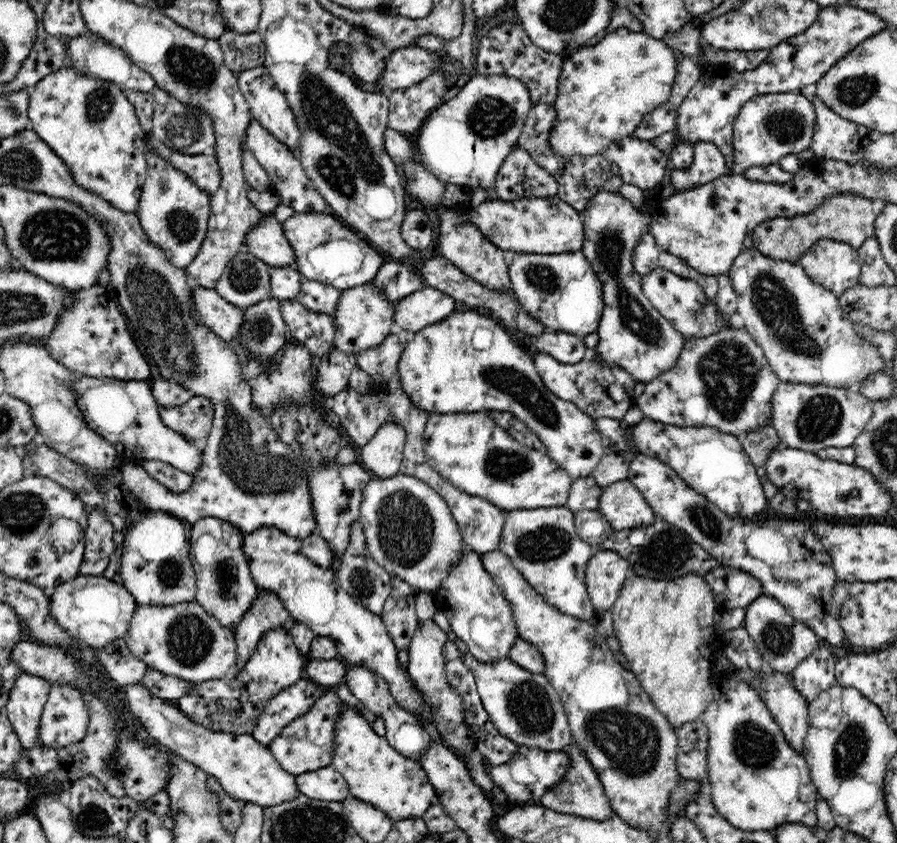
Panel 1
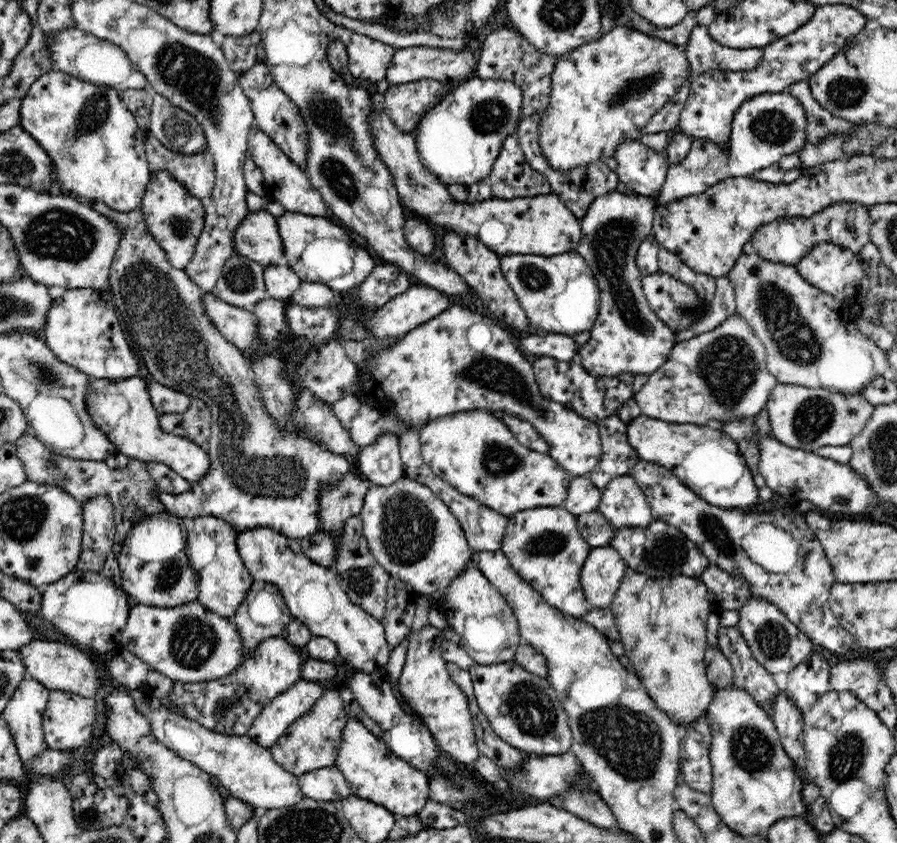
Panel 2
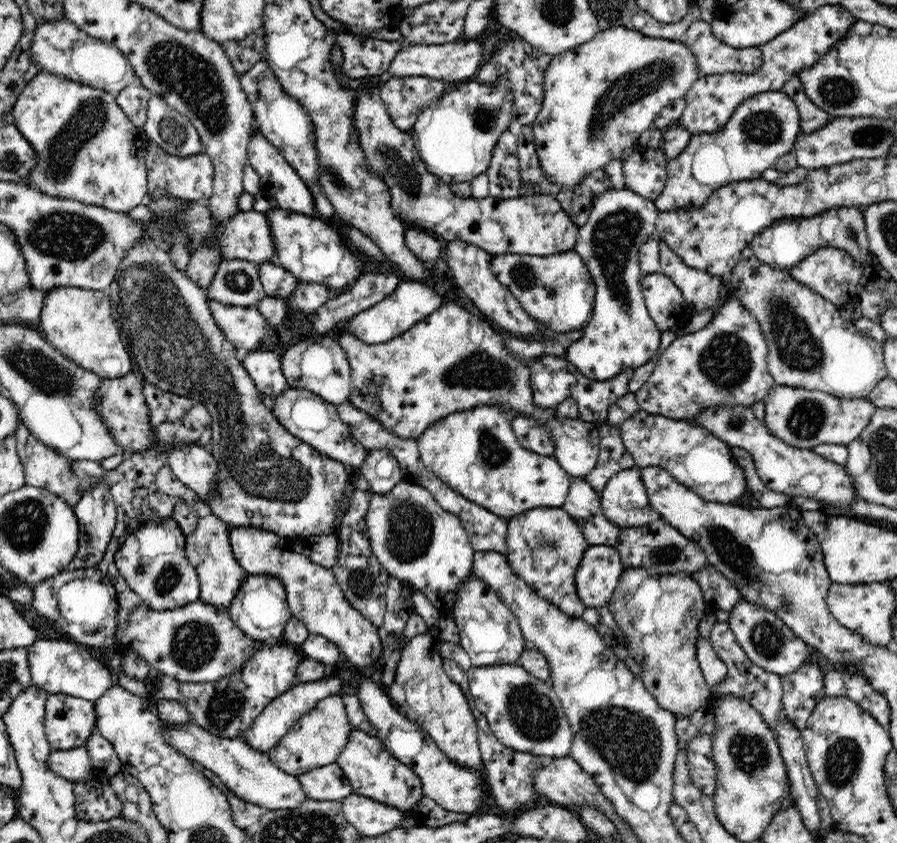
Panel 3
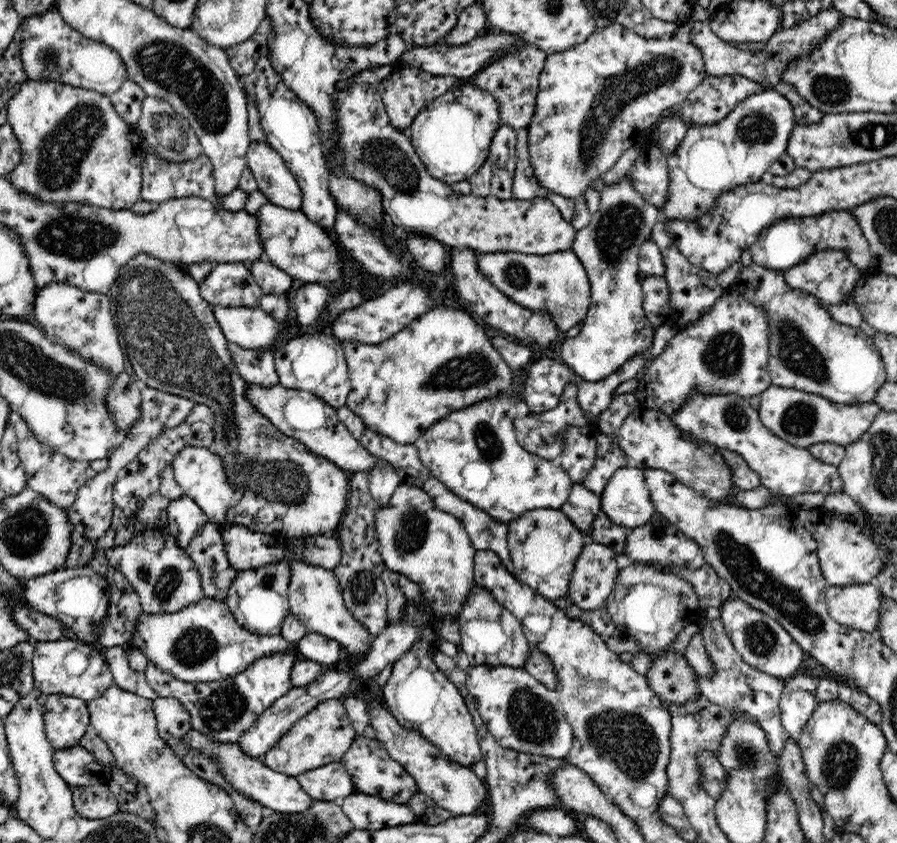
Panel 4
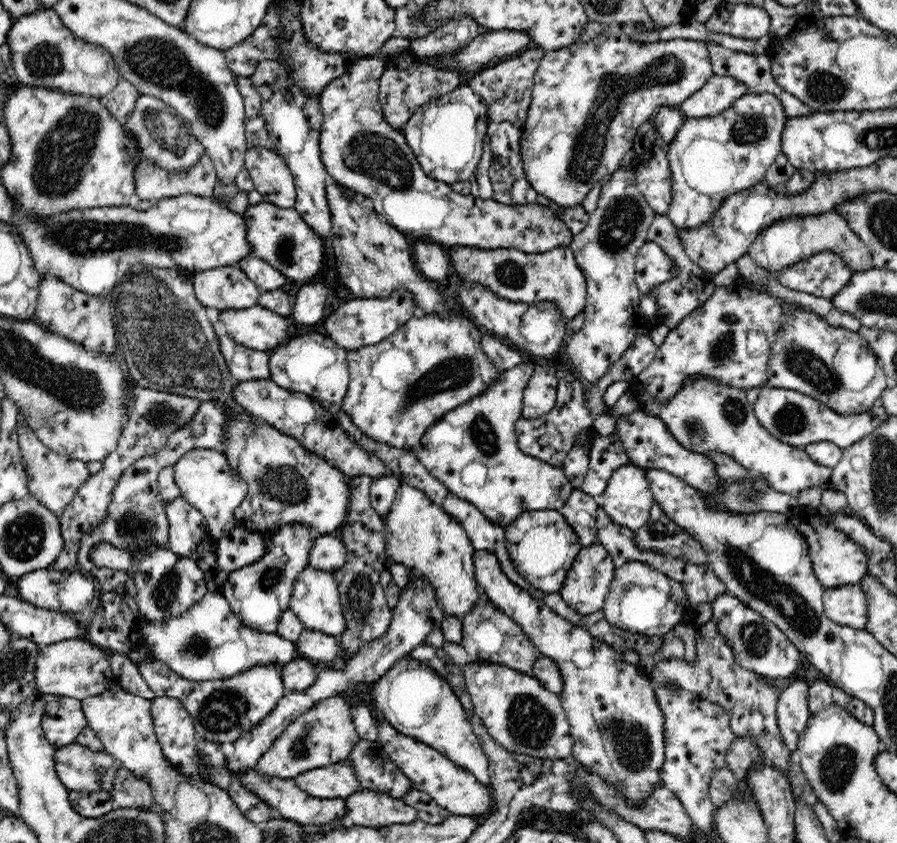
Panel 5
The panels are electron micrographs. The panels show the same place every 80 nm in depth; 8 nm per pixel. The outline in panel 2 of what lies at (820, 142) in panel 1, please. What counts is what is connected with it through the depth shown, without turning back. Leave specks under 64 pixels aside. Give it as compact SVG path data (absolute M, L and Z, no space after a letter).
M805 80L790 84L787 90L792 96L798 98L802 107L805 108L807 119L806 135L807 140L812 144L820 143L827 135L848 135L853 128L853 124L833 116L828 110L820 106L810 87Z

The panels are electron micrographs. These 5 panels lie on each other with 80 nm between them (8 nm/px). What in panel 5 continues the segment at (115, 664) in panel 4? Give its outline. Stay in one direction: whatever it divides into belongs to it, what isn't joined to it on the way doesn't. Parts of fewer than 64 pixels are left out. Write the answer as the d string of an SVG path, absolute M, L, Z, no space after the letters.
M112 653L110 656L110 666L115 676L115 683L118 683L126 692L135 694L146 700L152 700L154 692L142 679L138 667L134 665L132 659L122 654Z

